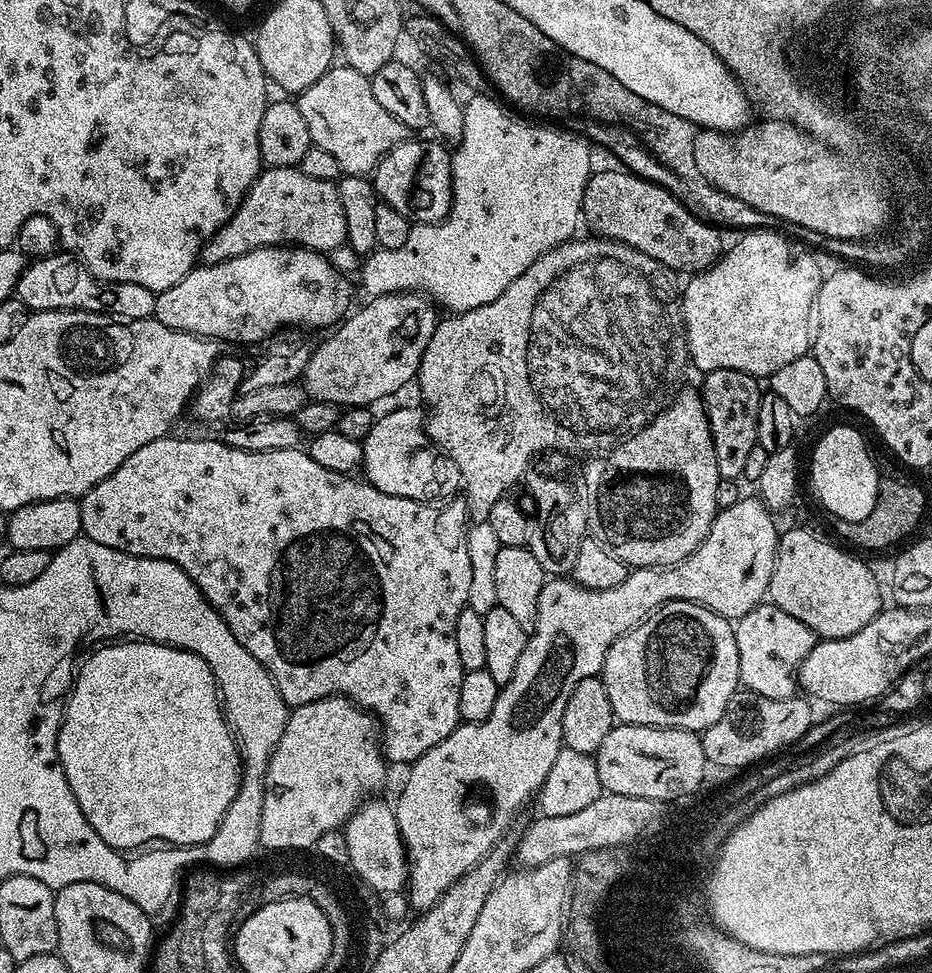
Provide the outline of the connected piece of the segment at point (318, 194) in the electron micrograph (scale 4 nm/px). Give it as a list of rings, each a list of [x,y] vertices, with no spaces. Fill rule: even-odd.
[[[265,167],[257,176],[256,181],[249,186],[248,192],[244,195],[243,202],[238,206],[238,210],[233,212],[232,217],[220,228],[216,235],[209,238],[204,247],[200,250],[200,260],[205,264],[217,264],[223,260],[234,258],[238,254],[246,254],[255,248],[275,248],[277,246],[295,246],[298,248],[309,248],[312,252],[321,254],[330,254],[335,248],[345,247],[348,235],[346,234],[346,214],[342,214],[342,198],[340,197],[339,187],[333,182],[322,182],[319,178],[309,178],[308,175],[302,174],[299,167],[294,168],[269,168]]]

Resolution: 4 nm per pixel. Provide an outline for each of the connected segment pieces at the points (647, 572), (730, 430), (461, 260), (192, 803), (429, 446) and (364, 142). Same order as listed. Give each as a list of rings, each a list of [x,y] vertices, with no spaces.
[[[745,495],[734,506],[722,508],[717,511],[714,522],[706,534],[704,541],[697,546],[695,552],[691,552],[687,558],[677,564],[669,564],[667,568],[633,568],[629,571],[628,577],[618,586],[610,586],[606,590],[594,590],[593,588],[583,588],[571,578],[552,578],[542,586],[542,594],[538,596],[538,614],[536,615],[536,627],[529,635],[526,642],[526,650],[522,650],[522,658],[518,658],[518,666],[514,666],[514,678],[510,682],[502,685],[498,694],[498,702],[494,702],[494,710],[490,710],[490,718],[486,718],[480,724],[461,723],[455,728],[438,746],[426,750],[422,758],[418,758],[407,769],[408,777],[404,780],[404,785],[400,788],[400,797],[394,800],[396,809],[396,821],[400,837],[404,843],[404,854],[408,857],[408,883],[406,885],[406,895],[408,903],[413,909],[423,910],[432,908],[436,899],[445,892],[458,878],[474,868],[478,861],[488,853],[490,849],[509,831],[512,819],[520,812],[520,807],[528,799],[535,797],[539,793],[542,782],[546,782],[546,774],[550,774],[550,766],[554,766],[554,758],[558,758],[560,749],[564,743],[562,734],[562,714],[566,710],[566,702],[570,702],[570,694],[574,694],[574,686],[591,676],[599,677],[604,671],[604,659],[610,650],[610,646],[619,636],[626,635],[634,626],[638,626],[647,616],[663,604],[669,604],[672,600],[689,600],[695,604],[703,604],[714,614],[718,614],[729,622],[742,619],[750,610],[754,610],[767,597],[770,578],[774,574],[776,565],[776,545],[778,543],[778,527],[774,521],[773,513],[769,512],[763,500],[755,495]]]
[[[714,370],[703,373],[704,413],[708,415],[714,454],[718,458],[721,480],[739,481],[746,470],[746,457],[756,445],[758,406],[762,395],[761,381],[742,370]]]
[[[476,94],[471,97],[472,101],[469,104],[467,102],[463,105],[465,121],[462,138],[452,152],[452,205],[448,217],[439,224],[412,224],[406,234],[406,242],[402,242],[402,246],[367,253],[359,268],[358,278],[361,286],[368,291],[369,297],[385,296],[391,292],[418,292],[431,298],[441,309],[448,308],[444,310],[452,314],[474,310],[478,306],[486,306],[486,302],[494,302],[494,298],[498,298],[498,294],[502,294],[502,290],[506,290],[506,286],[510,286],[510,282],[514,282],[518,274],[526,274],[526,270],[543,252],[549,252],[551,248],[557,248],[559,244],[564,244],[577,235],[576,227],[582,224],[584,191],[594,171],[591,152],[593,149],[589,141],[584,138],[564,140],[563,134],[555,132],[552,128],[535,128],[534,125],[519,120],[524,118],[509,111],[499,99],[491,100],[490,97],[488,94]]]
[[[132,644],[132,648],[108,648],[108,652],[100,652],[100,656],[96,656],[96,660],[92,660],[92,664],[84,668],[84,676],[80,676],[76,700],[72,700],[72,708],[68,708],[68,724],[64,724],[64,732],[60,732],[60,756],[64,756],[70,790],[74,790],[74,798],[82,814],[86,814],[86,822],[94,826],[102,842],[117,850],[136,850],[153,842],[167,842],[172,846],[204,844],[214,838],[230,802],[234,802],[240,789],[240,749],[236,737],[232,735],[232,730],[226,723],[214,674],[202,658],[198,658],[193,652],[185,652],[182,648],[168,652],[168,648],[148,648],[148,644]]]
[[[396,408],[385,416],[375,417],[370,434],[366,434],[362,442],[363,479],[382,494],[394,494],[398,498],[436,502],[441,498],[455,497],[462,488],[458,466],[432,443],[425,413],[417,408]]]
[[[347,66],[329,68],[314,86],[299,93],[294,102],[302,110],[302,118],[306,118],[313,145],[328,151],[346,176],[375,173],[376,163],[410,136],[406,125],[398,122],[394,114],[382,110],[378,98],[374,98],[371,79]]]

